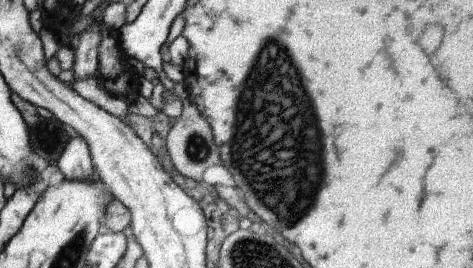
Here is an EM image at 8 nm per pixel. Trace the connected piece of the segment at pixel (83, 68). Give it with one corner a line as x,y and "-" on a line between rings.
94,24
86,32
82,32
79,40
75,41
76,54
74,54
74,66
71,68
73,80
88,80
96,76
100,40
102,36
98,24

